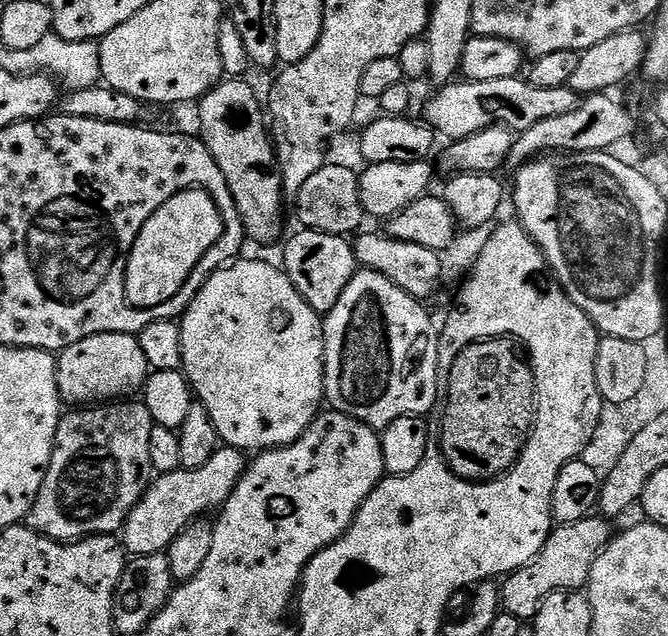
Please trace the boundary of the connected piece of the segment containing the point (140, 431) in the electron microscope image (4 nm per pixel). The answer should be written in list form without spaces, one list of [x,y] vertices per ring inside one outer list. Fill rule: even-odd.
[[[132,402],[84,406],[61,415],[48,473],[34,506],[28,511],[27,527],[61,542],[82,540],[86,536],[110,536],[123,529],[130,510],[134,510],[134,506],[144,497],[144,491],[154,476],[150,462],[150,430],[154,426],[150,410],[146,410],[143,402],[128,403]]]

